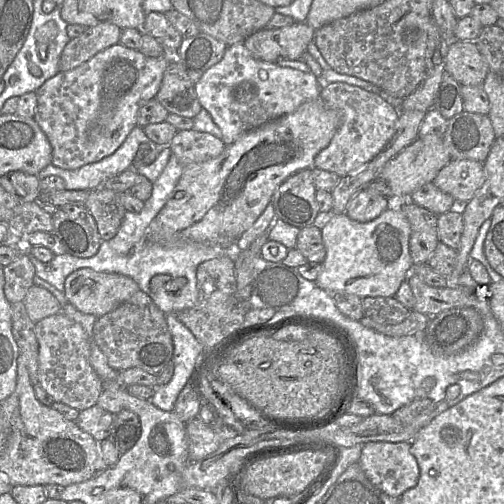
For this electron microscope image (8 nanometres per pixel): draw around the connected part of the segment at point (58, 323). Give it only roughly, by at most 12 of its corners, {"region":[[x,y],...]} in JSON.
{"region":[[62,311],[34,323],[38,384],[78,411],[104,390],[83,327]]}

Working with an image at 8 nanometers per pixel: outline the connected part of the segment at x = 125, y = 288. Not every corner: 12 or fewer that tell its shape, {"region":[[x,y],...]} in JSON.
{"region":[[81,268],[63,293],[78,311],[99,317],[139,286],[130,277]]}

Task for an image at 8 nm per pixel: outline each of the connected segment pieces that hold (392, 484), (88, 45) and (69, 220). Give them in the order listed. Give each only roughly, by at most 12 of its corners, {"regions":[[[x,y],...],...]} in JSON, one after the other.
{"regions":[[[368,442],[358,464],[399,499],[420,476],[410,442]],[[112,23],[88,27],[64,47],[59,69],[71,70],[119,43]],[[57,206],[52,233],[67,254],[90,258],[101,239],[85,207]]]}

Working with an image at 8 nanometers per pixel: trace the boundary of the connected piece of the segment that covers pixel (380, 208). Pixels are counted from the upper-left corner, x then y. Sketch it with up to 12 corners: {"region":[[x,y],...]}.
{"region":[[363,189],[348,202],[351,220],[366,223],[388,208],[389,199]]}

